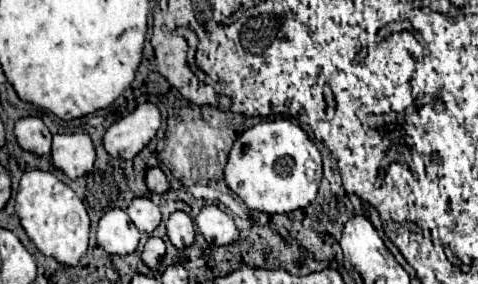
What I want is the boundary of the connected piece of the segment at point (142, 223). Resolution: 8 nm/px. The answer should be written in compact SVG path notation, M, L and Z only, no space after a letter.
M135 198L129 204L127 214L133 220L133 224L137 226L137 230L147 232L147 234L151 234L161 222L161 212L149 198Z

